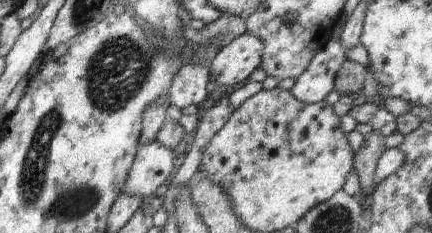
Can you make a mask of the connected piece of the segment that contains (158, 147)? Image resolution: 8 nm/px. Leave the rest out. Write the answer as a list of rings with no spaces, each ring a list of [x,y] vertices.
[[[155,139],[146,144],[139,142],[135,159],[126,175],[123,193],[141,199],[153,195],[169,179],[169,175],[173,173],[173,167],[175,167],[173,159],[173,150],[161,145],[159,140]]]

